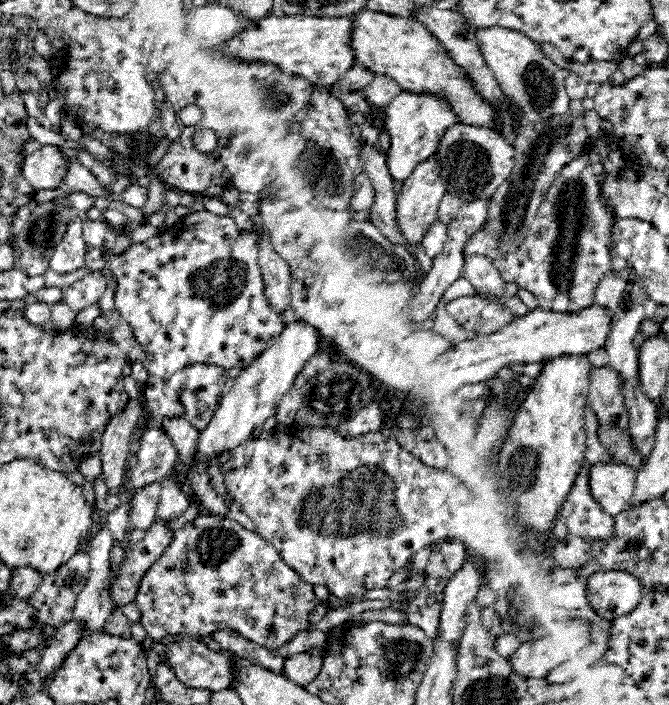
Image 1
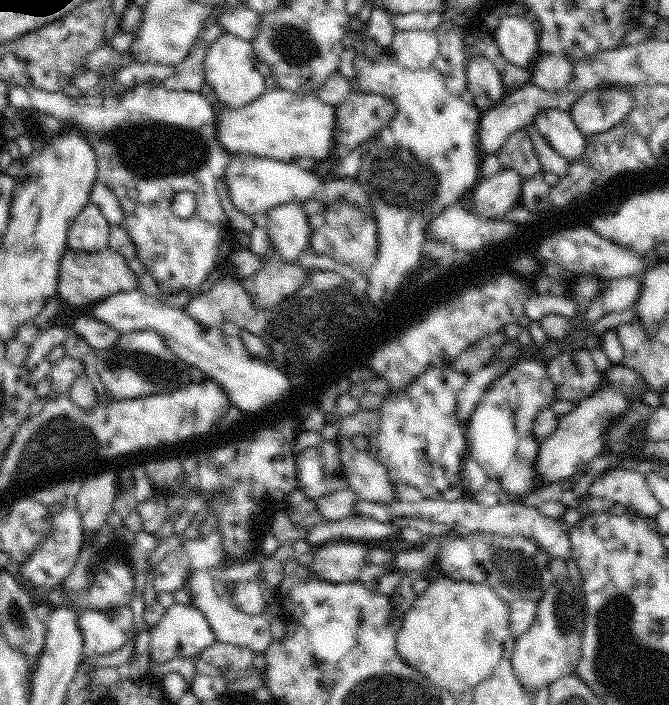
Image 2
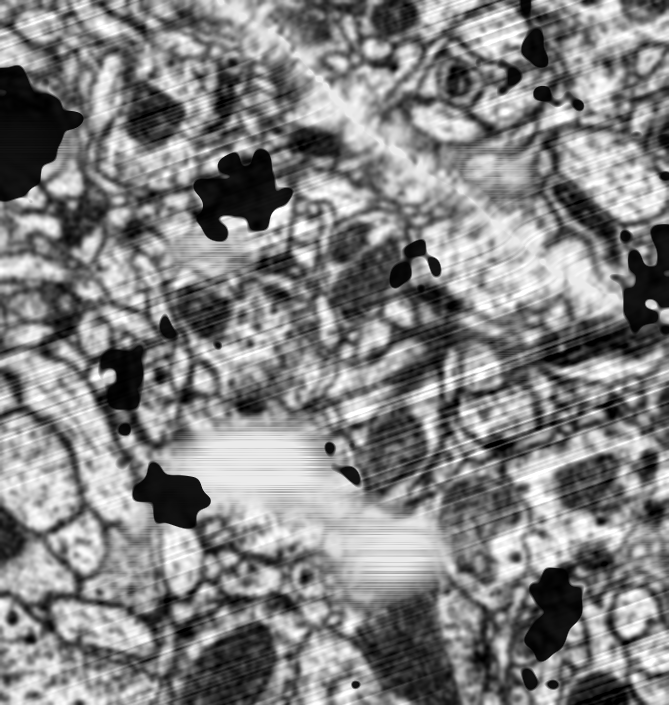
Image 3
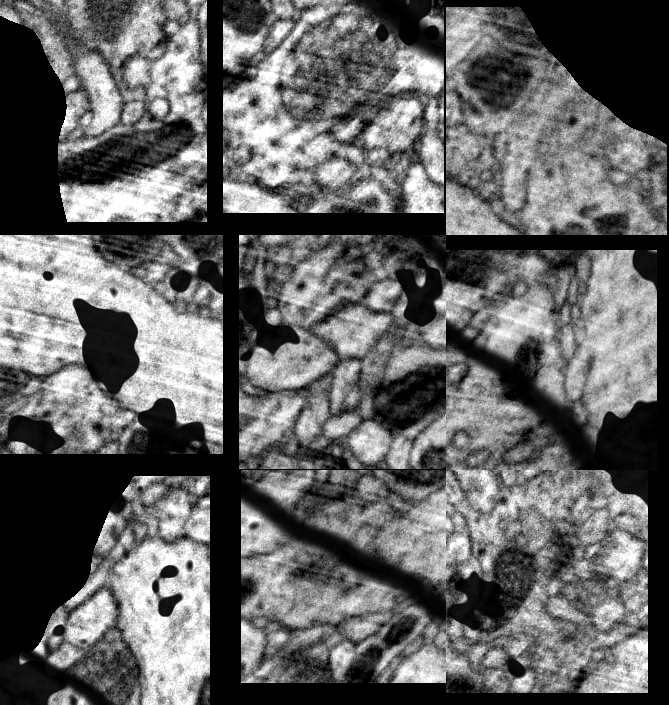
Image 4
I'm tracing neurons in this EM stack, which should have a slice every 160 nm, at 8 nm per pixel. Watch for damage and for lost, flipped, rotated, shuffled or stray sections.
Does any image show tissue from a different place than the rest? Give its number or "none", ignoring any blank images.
4

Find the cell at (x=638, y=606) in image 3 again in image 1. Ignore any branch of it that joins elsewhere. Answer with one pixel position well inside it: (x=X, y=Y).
(x=535, y=659)

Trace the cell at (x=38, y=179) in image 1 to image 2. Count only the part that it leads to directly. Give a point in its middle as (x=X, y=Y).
(x=102, y=630)

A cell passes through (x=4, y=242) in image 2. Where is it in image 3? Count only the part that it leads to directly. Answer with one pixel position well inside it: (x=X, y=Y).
(x=618, y=173)

